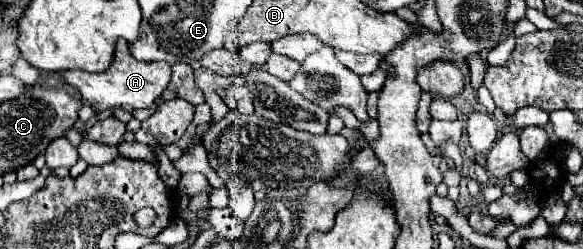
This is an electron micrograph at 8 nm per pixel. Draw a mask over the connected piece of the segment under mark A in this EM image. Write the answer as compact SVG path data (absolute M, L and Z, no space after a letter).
M126 40L116 42L116 54L114 62L106 72L92 74L92 72L80 72L80 70L68 70L64 72L64 80L78 88L82 94L82 110L80 120L86 122L94 118L96 114L112 108L112 106L134 106L134 108L150 108L156 98L162 96L170 82L170 70L172 66L166 62L140 62L130 54L130 44Z

